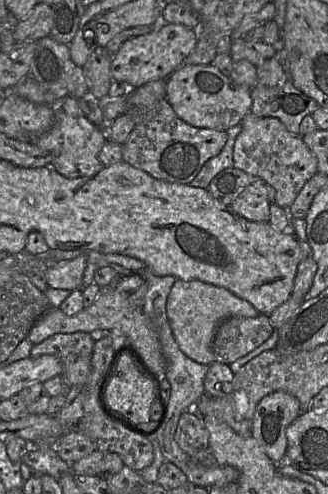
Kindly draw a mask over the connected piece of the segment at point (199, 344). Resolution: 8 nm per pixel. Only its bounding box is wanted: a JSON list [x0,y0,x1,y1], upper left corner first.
[167,279,258,366]

